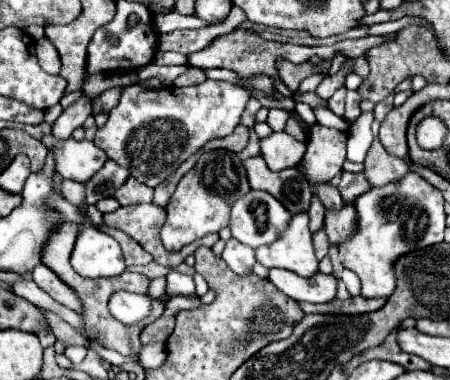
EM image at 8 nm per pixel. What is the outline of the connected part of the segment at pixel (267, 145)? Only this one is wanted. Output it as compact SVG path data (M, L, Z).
M271 133L269 137L261 139L261 157L265 159L271 171L283 171L295 167L305 155L305 143L297 141L295 137L281 133Z

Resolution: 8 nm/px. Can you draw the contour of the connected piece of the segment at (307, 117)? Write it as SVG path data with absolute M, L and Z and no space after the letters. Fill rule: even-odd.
M297 103L295 111L301 115L301 119L303 119L309 127L313 127L313 125L317 123L317 119L315 119L315 115L313 115L313 109L311 109L309 105L305 105L305 103Z

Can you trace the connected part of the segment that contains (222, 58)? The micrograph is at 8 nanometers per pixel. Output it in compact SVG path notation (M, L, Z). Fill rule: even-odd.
M235 29L233 33L227 33L227 35L221 35L217 39L213 39L203 51L197 51L197 53L189 55L189 65L199 67L199 69L211 69L211 67L231 69L243 79L251 79L255 75L267 75L267 77L271 77L275 81L275 89L277 89L277 93L281 97L293 97L293 93L279 79L279 73L277 73L277 61L279 59L285 59L285 61L291 61L291 63L305 63L313 55L317 55L321 59L333 59L335 53L341 53L343 57L353 59L353 57L363 57L367 49L371 49L375 45L381 45L383 41L387 41L391 37L393 35L387 35L387 37L361 37L361 39L353 39L353 41L339 41L339 43L333 43L329 47L301 47L301 45L291 45L291 43L265 41L257 33Z

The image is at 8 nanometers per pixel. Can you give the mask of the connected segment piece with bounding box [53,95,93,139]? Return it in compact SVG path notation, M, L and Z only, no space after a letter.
M83 95L81 99L77 99L71 107L67 107L61 117L55 121L53 125L53 135L59 139L67 139L71 137L71 133L83 125L83 121L93 113L93 103L87 95Z

